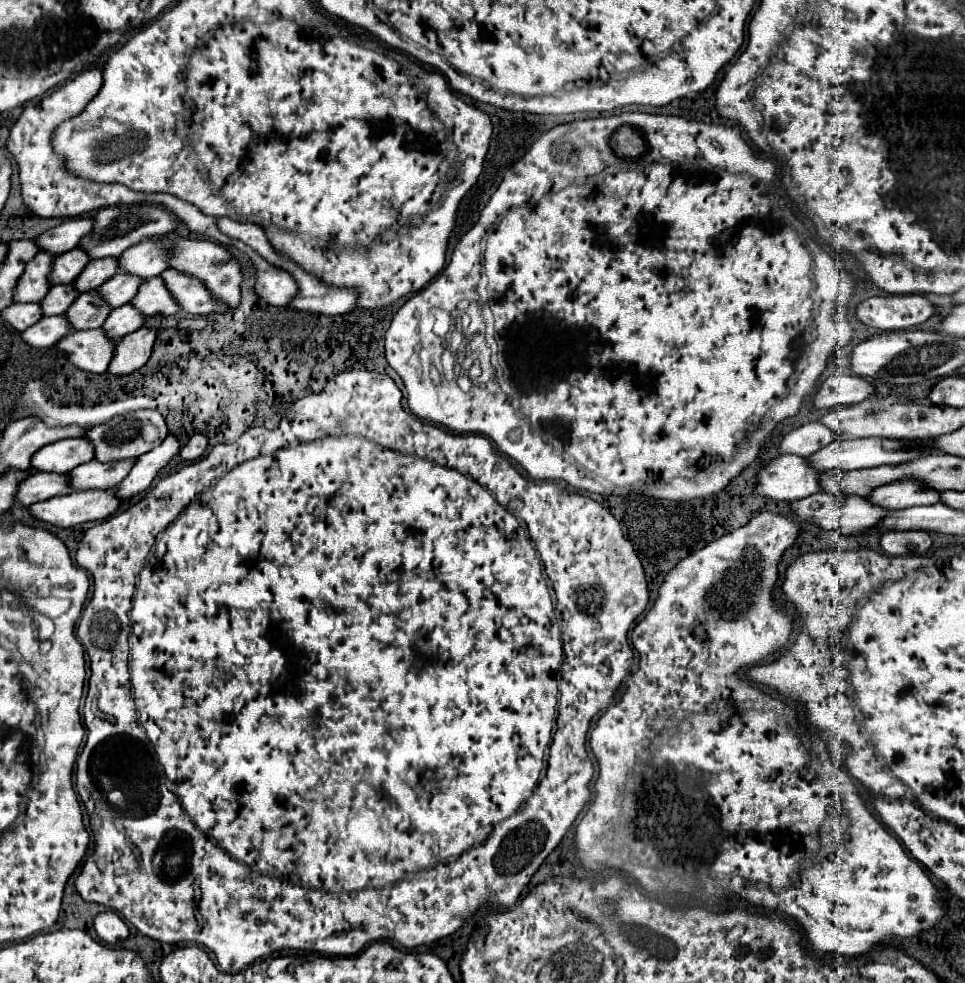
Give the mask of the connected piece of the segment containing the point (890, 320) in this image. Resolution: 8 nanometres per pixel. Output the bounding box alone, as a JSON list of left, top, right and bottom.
[857,294,935,330]

